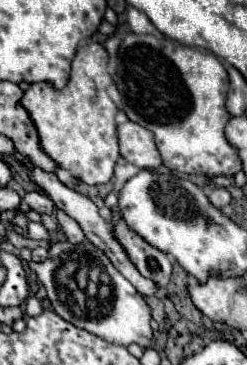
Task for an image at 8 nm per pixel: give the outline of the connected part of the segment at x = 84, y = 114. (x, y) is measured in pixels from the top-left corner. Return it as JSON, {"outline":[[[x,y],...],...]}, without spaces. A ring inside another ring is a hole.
{"outline":[[[86,43],[78,47],[76,57],[72,59],[70,81],[64,89],[56,91],[48,83],[32,83],[22,97],[22,107],[30,113],[38,129],[42,151],[86,185],[108,183],[112,179],[116,159],[120,157],[114,121],[116,105],[106,93],[106,87],[110,85],[106,67],[106,49],[100,43]]]}

